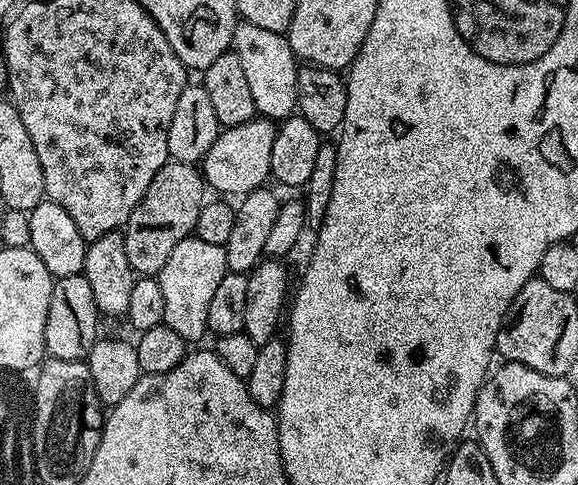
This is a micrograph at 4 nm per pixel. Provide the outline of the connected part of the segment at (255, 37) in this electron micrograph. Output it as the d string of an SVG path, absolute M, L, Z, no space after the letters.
M241 20L232 32L230 49L238 55L238 63L242 63L242 71L246 74L246 84L250 87L250 96L254 99L257 114L276 123L293 116L297 112L298 62L287 36L265 31L262 27L254 27L254 23Z

